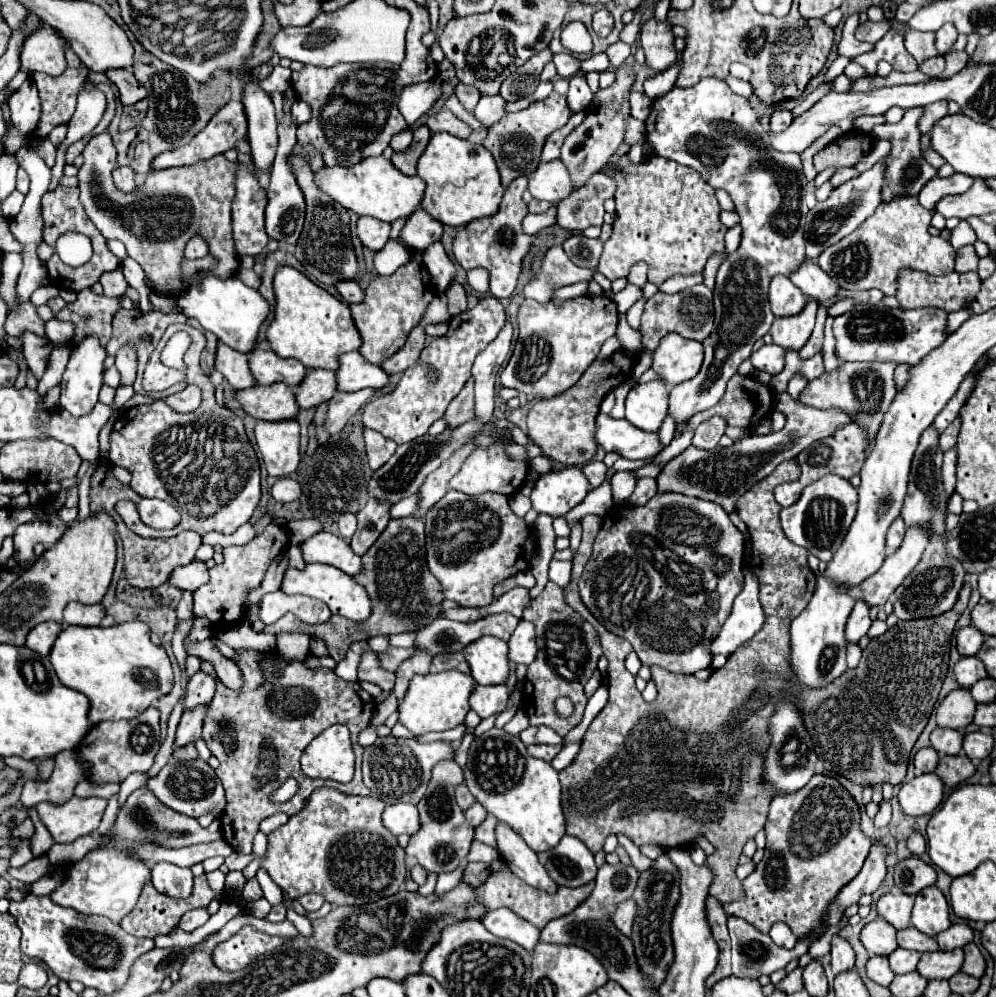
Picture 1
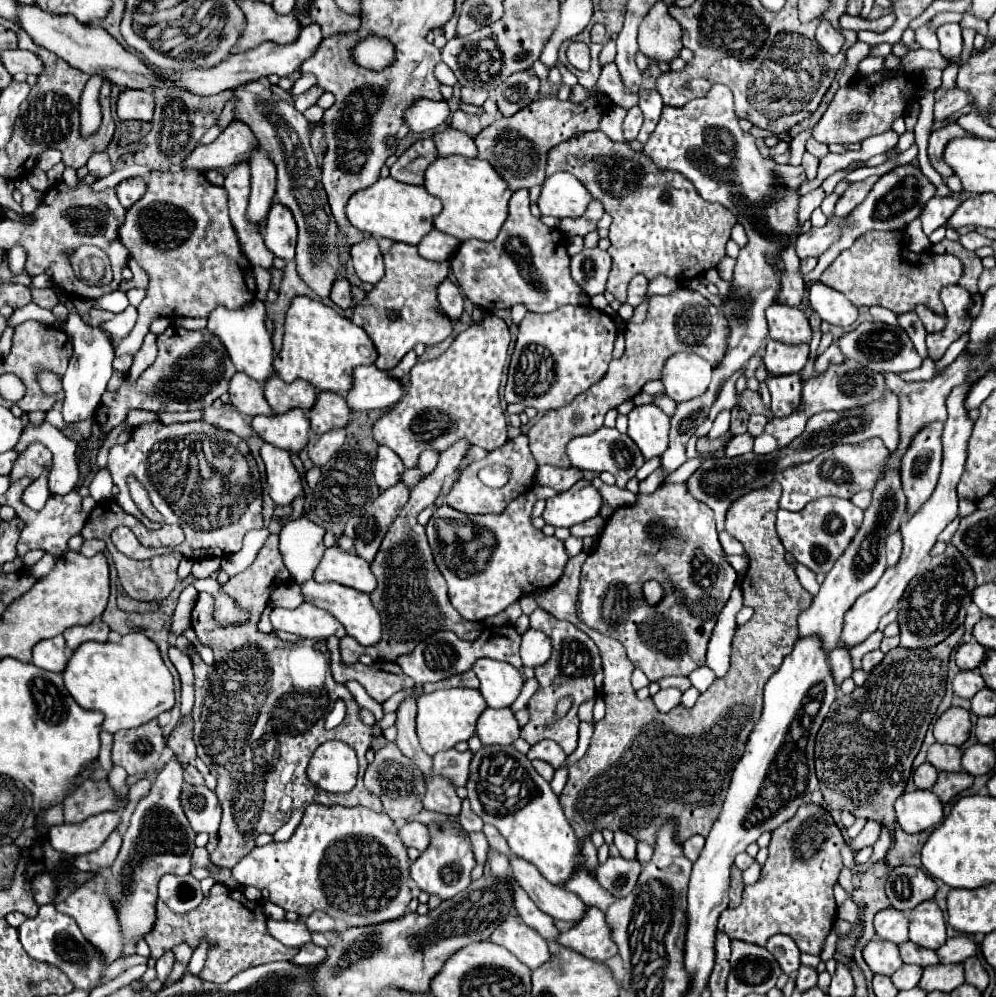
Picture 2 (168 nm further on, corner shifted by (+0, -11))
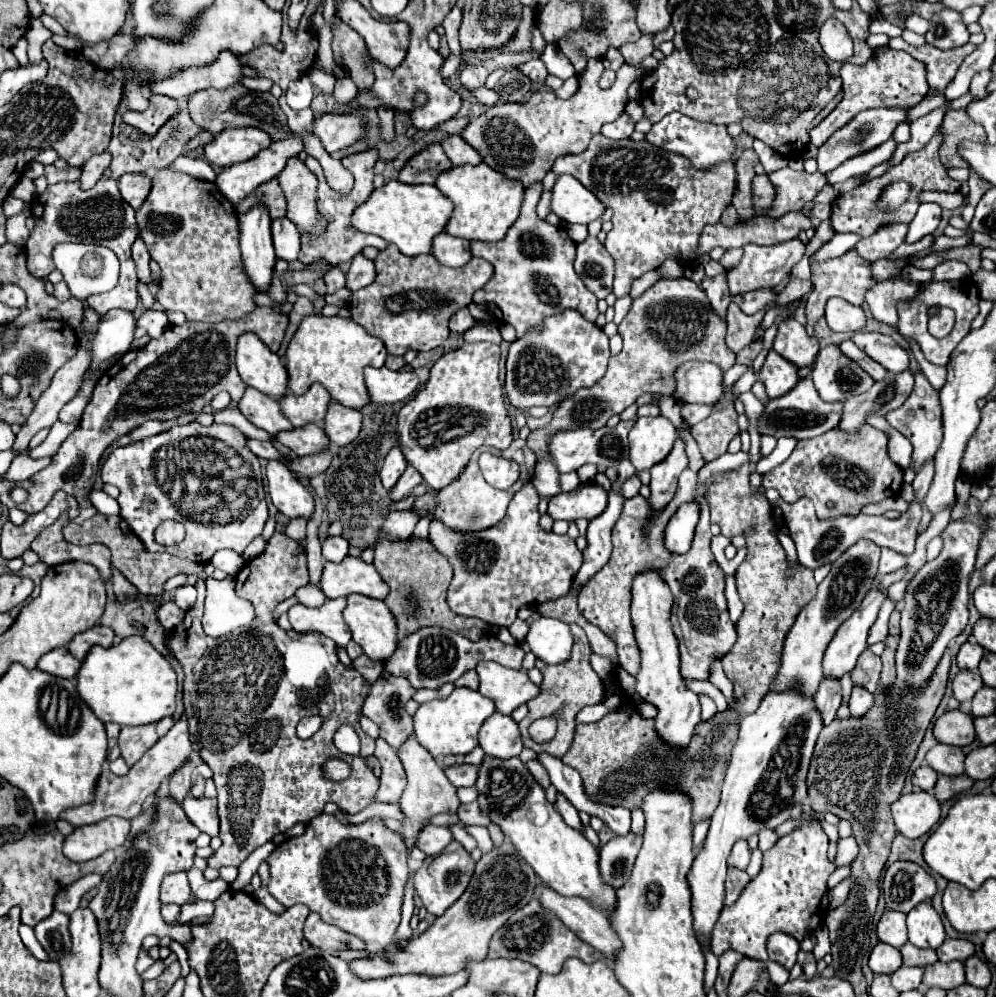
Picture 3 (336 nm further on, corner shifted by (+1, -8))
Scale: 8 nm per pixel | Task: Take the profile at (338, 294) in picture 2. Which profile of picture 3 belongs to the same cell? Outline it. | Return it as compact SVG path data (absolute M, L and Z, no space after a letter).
M331 266L331 270L325 272L323 280L325 280L325 284L327 284L327 292L329 292L329 294L345 286L345 274L343 274L337 266Z

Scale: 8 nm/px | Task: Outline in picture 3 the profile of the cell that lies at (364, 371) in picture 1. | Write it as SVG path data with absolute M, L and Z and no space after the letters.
M365 368L365 384L375 404L395 404L415 394L423 384L415 372L391 372L389 368Z

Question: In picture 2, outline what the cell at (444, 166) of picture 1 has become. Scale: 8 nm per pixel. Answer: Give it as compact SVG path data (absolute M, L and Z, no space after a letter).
M462 155L436 157L424 173L424 187L444 205L442 213L434 217L434 227L460 241L472 237L492 241L498 235L502 223L506 221L508 199L512 191L502 181L502 177L488 165L488 161L482 161L478 157L468 159Z

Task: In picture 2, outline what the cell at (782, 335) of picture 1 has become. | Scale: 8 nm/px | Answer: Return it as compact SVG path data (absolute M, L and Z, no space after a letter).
M768 339L764 349L764 363L768 373L774 375L788 375L788 373L800 373L802 367L808 361L808 343L800 345L786 345L774 339Z

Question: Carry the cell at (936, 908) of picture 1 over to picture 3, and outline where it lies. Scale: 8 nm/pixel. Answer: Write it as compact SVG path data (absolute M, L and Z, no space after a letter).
M923 902L907 914L907 928L909 942L917 948L939 948L945 940L941 916L935 912L931 902Z

